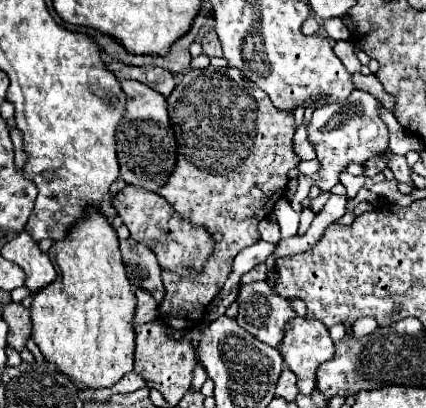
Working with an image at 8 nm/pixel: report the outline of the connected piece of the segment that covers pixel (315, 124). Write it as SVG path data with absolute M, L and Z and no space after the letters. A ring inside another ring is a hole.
M354 89L352 95L344 103L324 103L320 105L310 123L308 123L308 139L310 145L316 151L316 157L320 161L320 171L311 177L299 174L298 191L294 195L292 209L302 213L302 199L306 199L308 191L314 185L320 189L332 189L338 183L338 175L346 171L348 163L366 163L368 159L384 153L388 149L388 127L380 119L380 101L360 89Z

